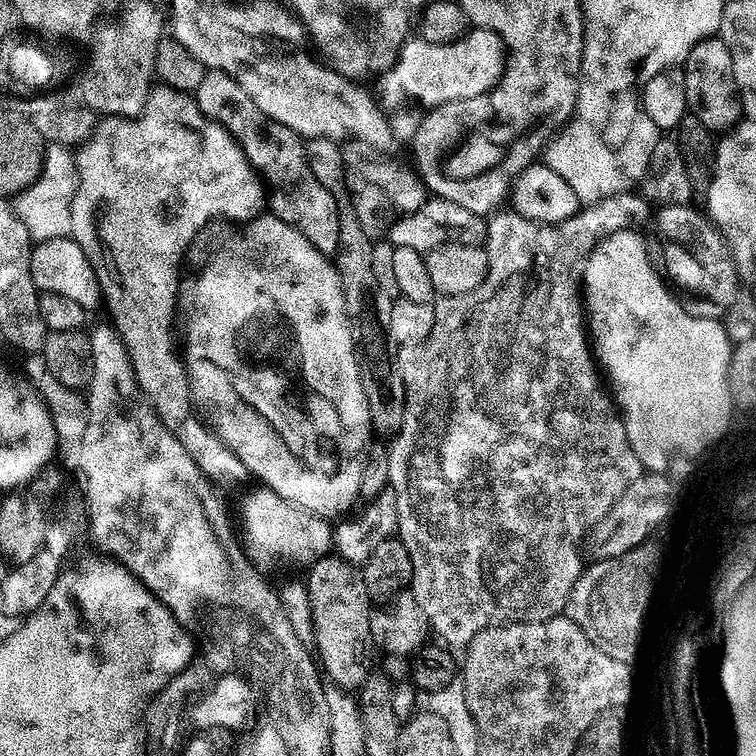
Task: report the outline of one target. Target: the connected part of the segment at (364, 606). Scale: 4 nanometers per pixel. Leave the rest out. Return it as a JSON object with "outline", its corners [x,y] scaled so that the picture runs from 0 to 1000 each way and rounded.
{"outline":[[[435,733],[411,742],[405,766],[407,796],[413,808],[411,845],[418,847],[418,862],[429,889],[450,913],[467,913],[485,897],[487,884],[476,869],[476,836],[487,829],[489,795],[483,786],[476,758],[447,733]]]}

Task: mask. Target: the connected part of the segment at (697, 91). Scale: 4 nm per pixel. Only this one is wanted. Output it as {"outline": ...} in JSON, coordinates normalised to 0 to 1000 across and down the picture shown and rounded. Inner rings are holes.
{"outline":[[[946,46],[930,49],[905,73],[903,90],[906,132],[903,136],[909,147],[919,152],[938,172],[946,169],[960,172],[975,163],[981,148],[981,138],[976,131],[974,107],[968,104],[966,66],[958,54]]]}

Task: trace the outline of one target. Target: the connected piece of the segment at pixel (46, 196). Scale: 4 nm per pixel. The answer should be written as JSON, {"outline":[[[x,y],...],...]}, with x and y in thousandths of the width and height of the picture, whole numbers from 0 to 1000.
{"outline":[[[69,193],[58,202],[58,214],[53,218],[53,234],[34,251],[19,262],[21,287],[34,299],[44,319],[70,317],[93,308],[93,275],[101,255],[103,229],[97,202],[85,193]]]}

